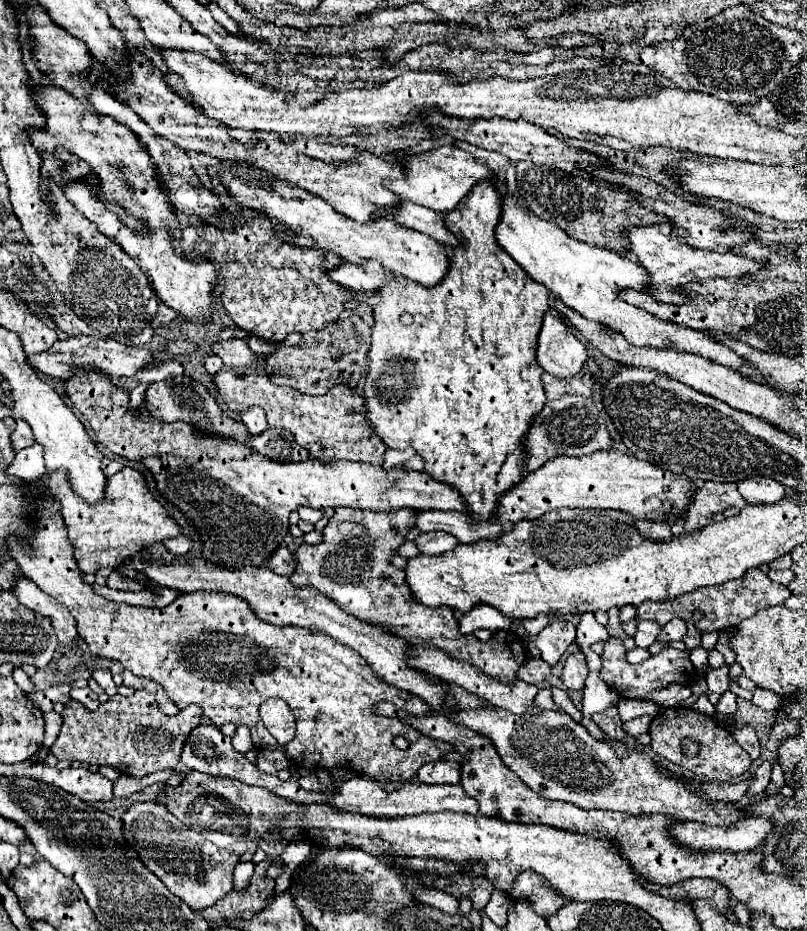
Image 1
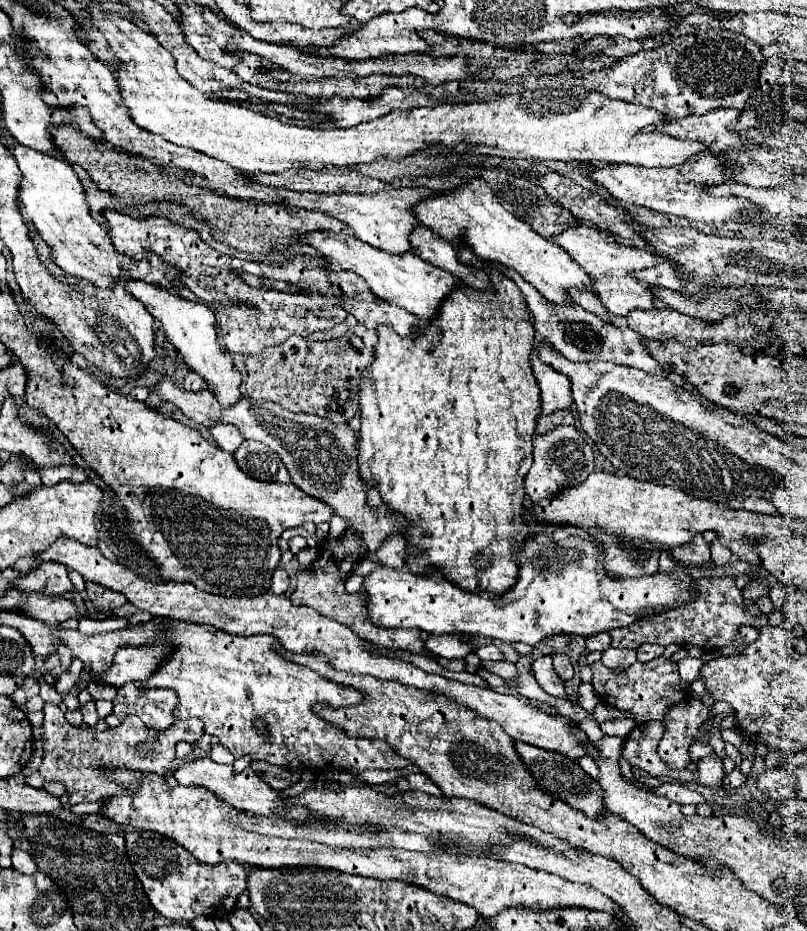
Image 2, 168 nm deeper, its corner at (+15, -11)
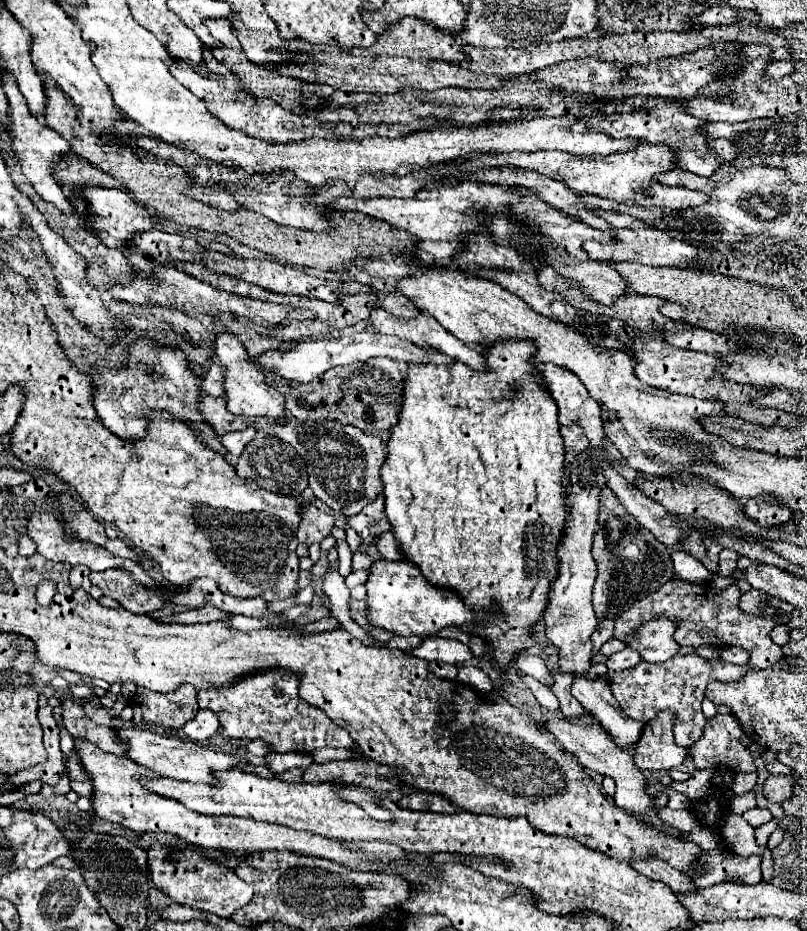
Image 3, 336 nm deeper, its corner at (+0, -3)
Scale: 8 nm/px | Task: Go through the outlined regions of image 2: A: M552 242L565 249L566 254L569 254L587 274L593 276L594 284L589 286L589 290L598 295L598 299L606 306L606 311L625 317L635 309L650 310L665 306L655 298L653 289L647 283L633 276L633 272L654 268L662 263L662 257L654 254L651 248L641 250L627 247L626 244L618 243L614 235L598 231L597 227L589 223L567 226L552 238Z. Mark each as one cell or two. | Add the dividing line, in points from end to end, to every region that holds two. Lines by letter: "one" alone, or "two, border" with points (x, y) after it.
A: one

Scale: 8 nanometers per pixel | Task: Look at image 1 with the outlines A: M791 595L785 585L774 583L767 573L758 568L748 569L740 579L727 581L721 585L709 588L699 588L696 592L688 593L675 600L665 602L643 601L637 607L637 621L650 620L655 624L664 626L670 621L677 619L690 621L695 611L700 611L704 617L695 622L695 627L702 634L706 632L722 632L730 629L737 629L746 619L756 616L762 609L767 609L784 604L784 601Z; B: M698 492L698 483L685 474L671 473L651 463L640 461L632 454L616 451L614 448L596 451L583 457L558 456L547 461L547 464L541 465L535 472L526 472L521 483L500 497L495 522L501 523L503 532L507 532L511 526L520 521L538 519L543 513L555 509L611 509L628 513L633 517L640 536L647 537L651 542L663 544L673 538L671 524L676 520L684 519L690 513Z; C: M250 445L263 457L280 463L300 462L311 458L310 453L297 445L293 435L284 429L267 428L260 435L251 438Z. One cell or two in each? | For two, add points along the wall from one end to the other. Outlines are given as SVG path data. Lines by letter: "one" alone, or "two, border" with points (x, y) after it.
A: one
B: two, border (636, 523), (641, 519), (646, 519), (670, 524)
C: one

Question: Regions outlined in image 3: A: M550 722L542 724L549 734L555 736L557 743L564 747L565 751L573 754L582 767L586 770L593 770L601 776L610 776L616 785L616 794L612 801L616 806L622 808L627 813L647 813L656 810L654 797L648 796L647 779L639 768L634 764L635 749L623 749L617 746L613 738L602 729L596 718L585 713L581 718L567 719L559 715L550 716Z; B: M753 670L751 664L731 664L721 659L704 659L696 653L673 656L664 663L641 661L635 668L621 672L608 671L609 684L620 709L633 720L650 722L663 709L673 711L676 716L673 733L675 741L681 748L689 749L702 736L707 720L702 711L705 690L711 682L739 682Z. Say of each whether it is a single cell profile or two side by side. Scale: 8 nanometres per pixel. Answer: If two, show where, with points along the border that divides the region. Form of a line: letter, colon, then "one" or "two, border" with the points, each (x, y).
A: one
B: one

